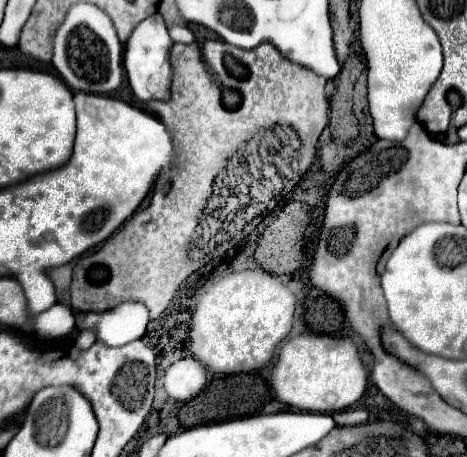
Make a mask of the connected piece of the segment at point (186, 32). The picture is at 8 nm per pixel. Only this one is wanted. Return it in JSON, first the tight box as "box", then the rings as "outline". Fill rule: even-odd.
{"box":[170,25,194,43],"outline":[[[174,25],[170,29],[170,35],[174,39],[174,43],[192,43],[194,41],[194,35],[188,27],[182,27],[182,25]]]}

